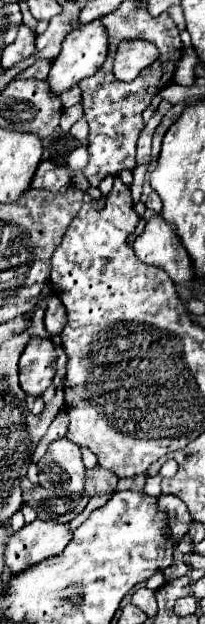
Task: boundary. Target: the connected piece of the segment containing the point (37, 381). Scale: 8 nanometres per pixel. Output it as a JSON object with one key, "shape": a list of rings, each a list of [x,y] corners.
{"shape":[[[49,336],[31,338],[19,360],[19,380],[25,394],[41,396],[55,376],[55,344]]]}

